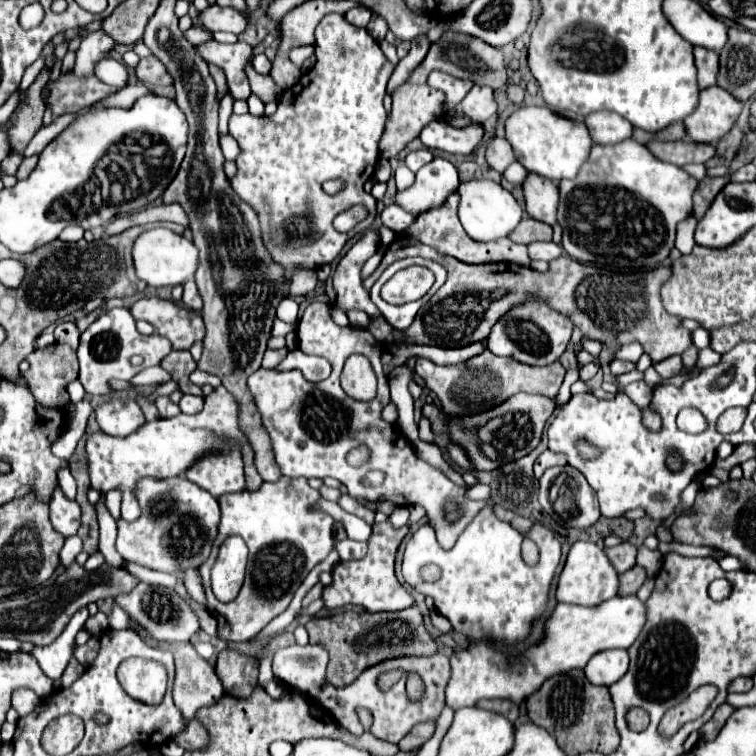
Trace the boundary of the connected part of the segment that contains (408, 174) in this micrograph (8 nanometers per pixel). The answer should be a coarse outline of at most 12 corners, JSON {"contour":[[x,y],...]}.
{"contour":[[405,164],[395,170],[397,190],[413,184],[413,174]]}

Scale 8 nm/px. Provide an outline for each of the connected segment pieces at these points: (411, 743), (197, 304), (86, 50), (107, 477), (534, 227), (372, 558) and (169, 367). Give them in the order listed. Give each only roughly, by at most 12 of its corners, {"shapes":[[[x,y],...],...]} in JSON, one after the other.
{"shapes":[[[435,720],[415,726],[397,746],[413,750],[435,732]],[[189,280],[183,288],[183,304],[199,312],[203,300],[195,282]],[[103,30],[81,42],[73,68],[77,76],[93,74],[95,62],[115,48]],[[223,386],[199,414],[145,422],[131,436],[91,434],[91,486],[121,488],[121,516],[145,476],[181,476],[219,446],[245,442]],[[521,220],[509,238],[519,244],[551,240],[551,226]],[[375,524],[361,560],[333,566],[325,610],[397,612],[413,604],[395,578],[407,526]],[[173,350],[161,364],[183,394],[201,394],[189,375],[196,368],[188,350]]]}

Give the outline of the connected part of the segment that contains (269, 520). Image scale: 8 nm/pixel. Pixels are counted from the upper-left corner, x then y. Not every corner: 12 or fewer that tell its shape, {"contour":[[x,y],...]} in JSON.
{"contour":[[305,478],[221,496],[219,546],[241,536],[233,602],[199,566],[217,638],[245,642],[329,556],[333,518]]}

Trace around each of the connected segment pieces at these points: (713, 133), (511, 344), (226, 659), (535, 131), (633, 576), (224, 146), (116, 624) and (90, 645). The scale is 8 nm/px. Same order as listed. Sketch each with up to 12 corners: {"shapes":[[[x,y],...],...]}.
{"shapes":[[[719,86],[701,90],[683,120],[693,142],[717,144],[743,104]],[[527,296],[491,328],[487,348],[545,366],[565,352],[573,324]],[[233,648],[218,654],[225,694],[248,697],[259,660]],[[521,106],[505,138],[527,172],[575,178],[593,140],[583,122]],[[633,566],[619,576],[621,596],[635,594],[647,574],[641,566]],[[231,134],[219,136],[221,152],[227,160],[235,160],[239,146]],[[113,603],[108,617],[109,627],[116,630],[129,629],[141,637],[129,624],[128,617]],[[91,638],[75,650],[85,668],[93,664],[99,654],[99,640]]]}

